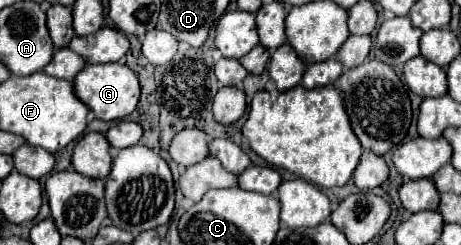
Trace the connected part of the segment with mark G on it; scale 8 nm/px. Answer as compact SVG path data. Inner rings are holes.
M104 63L104 65L86 65L74 79L76 95L86 103L92 113L102 121L118 121L128 117L140 99L140 81L136 73L122 63Z

